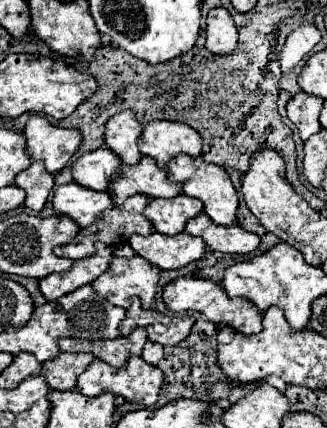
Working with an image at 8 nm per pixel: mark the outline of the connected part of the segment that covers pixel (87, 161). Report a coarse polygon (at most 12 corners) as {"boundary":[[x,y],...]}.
{"boundary":[[102,147],[72,165],[76,183],[108,191],[122,161]]}

